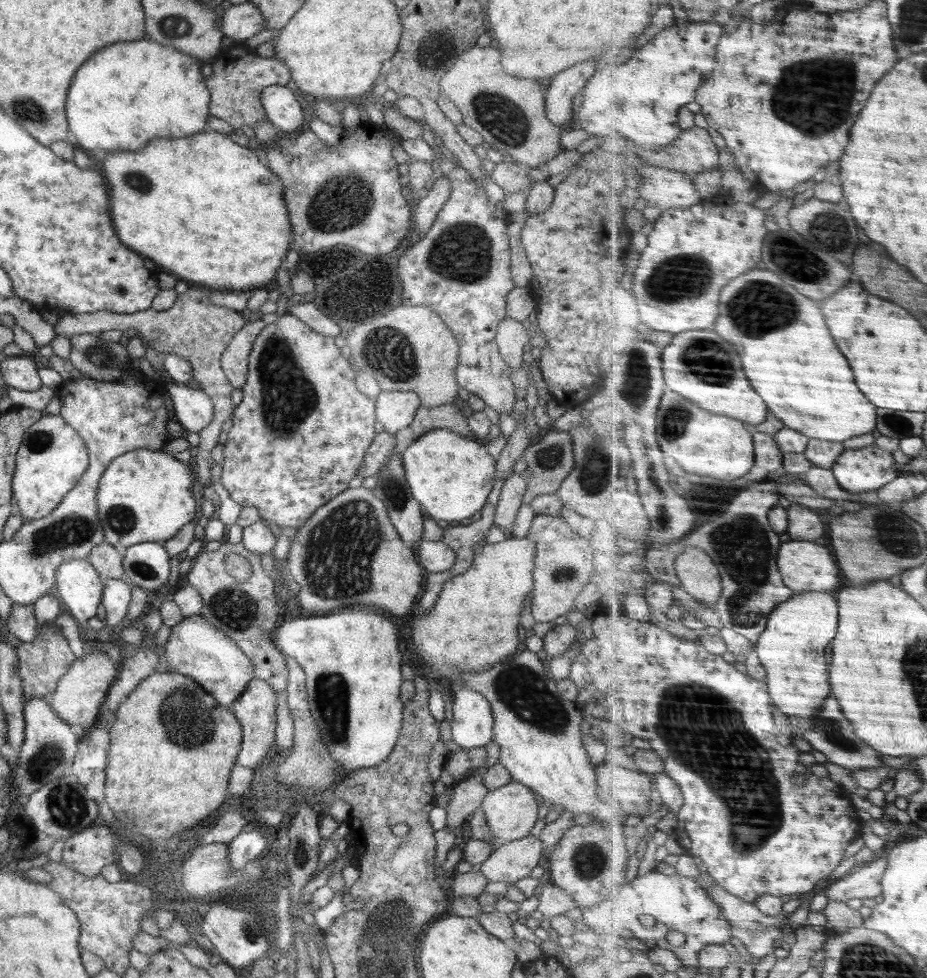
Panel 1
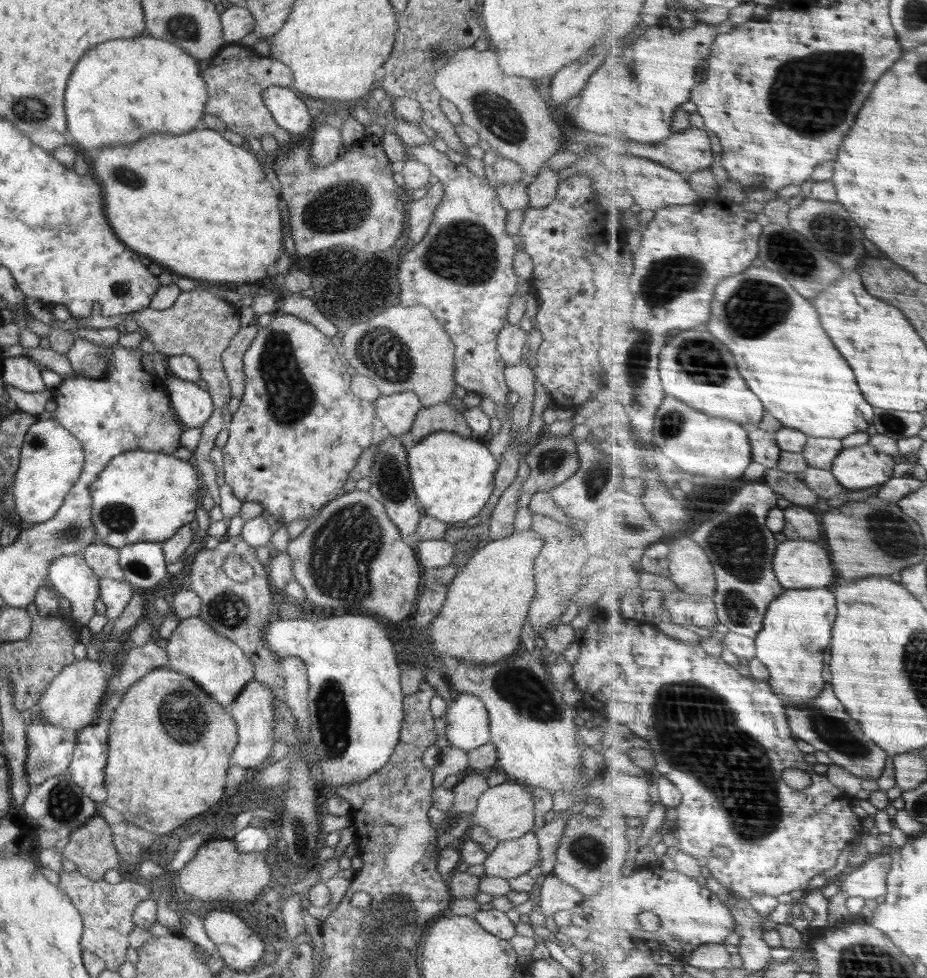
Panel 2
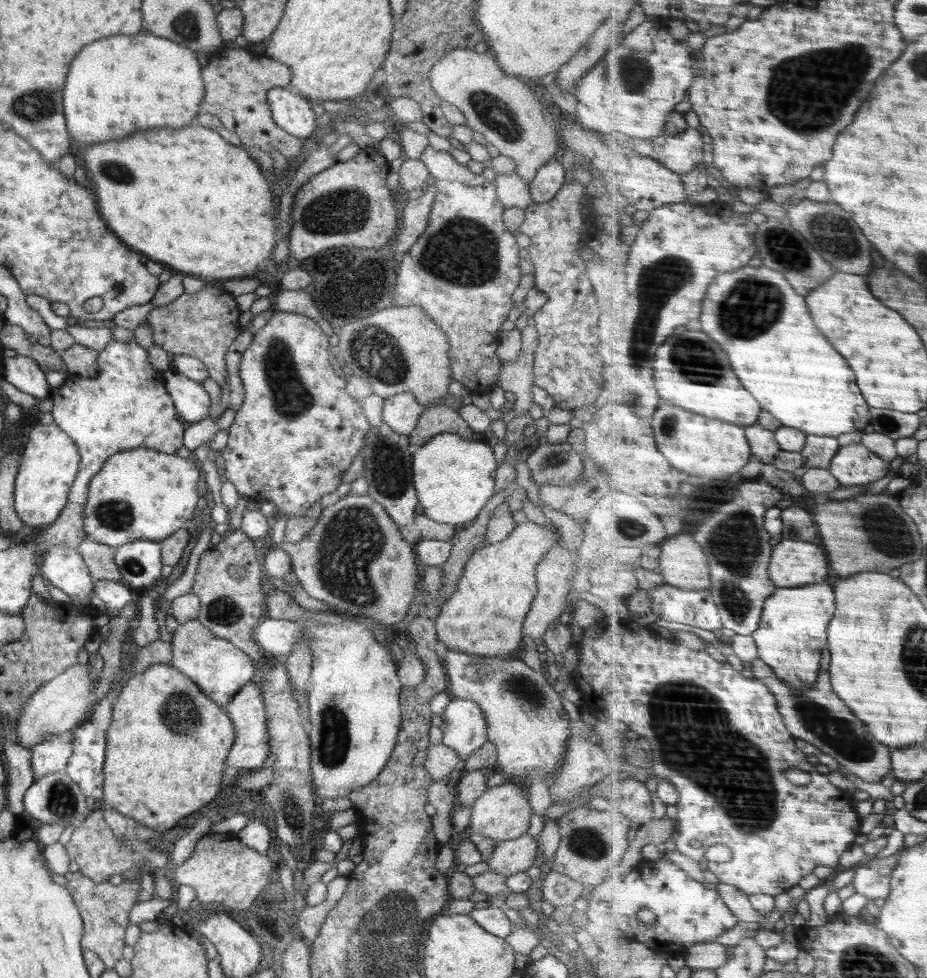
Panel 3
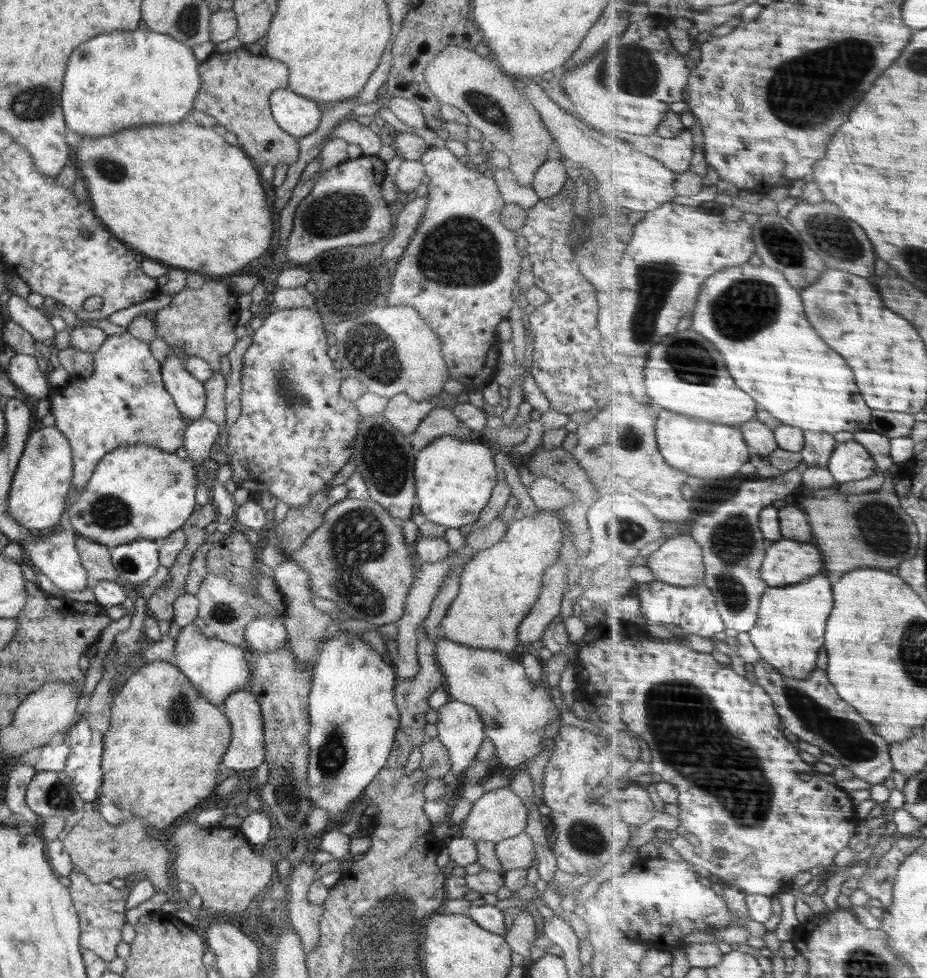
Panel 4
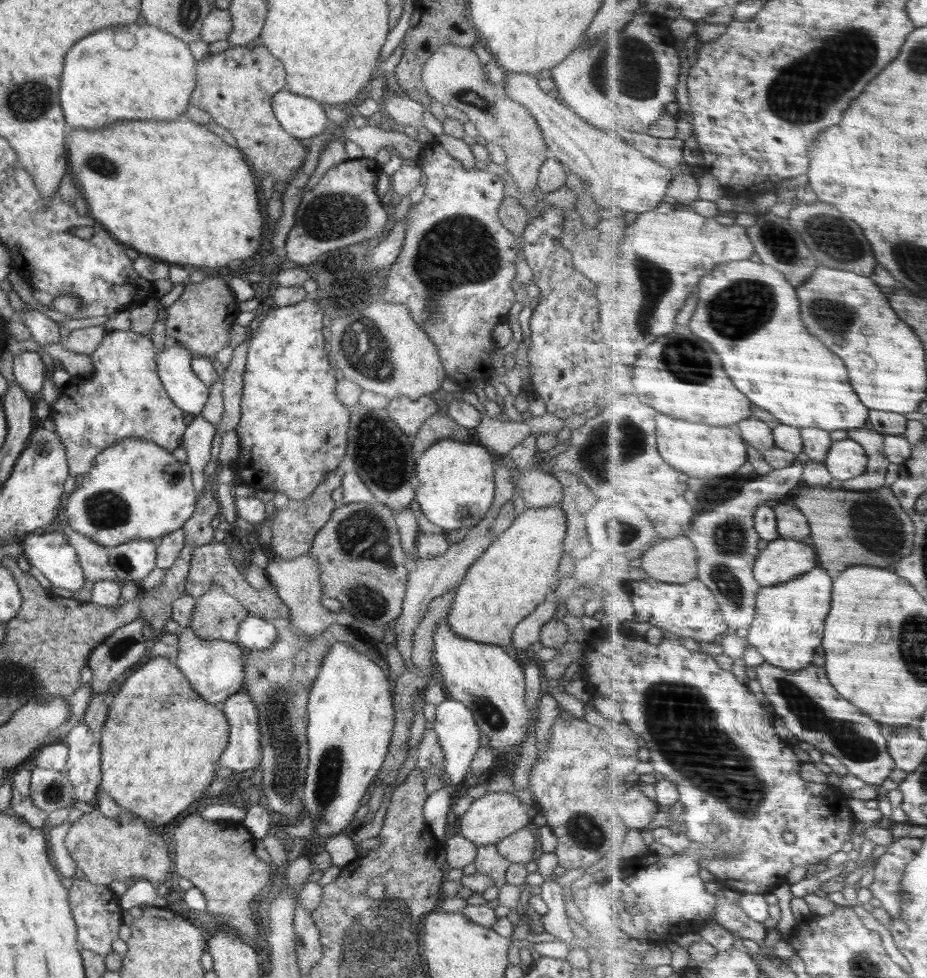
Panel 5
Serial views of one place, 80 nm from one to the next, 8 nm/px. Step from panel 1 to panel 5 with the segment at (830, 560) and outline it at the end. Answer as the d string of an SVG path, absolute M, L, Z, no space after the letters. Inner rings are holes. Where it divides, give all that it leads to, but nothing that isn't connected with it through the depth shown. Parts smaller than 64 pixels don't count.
M780 538L762 548L754 573L764 587L790 582L818 568L816 550L804 542Z

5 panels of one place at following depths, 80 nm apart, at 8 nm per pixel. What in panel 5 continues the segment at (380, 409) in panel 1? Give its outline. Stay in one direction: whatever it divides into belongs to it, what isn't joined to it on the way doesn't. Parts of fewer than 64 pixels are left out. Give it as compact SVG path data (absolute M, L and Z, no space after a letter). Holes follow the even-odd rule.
M429 395L418 400L412 400L407 396L394 397L389 399L385 409L388 417L394 420L402 432L414 435L418 433L426 419L430 418L432 414L439 413L438 405Z

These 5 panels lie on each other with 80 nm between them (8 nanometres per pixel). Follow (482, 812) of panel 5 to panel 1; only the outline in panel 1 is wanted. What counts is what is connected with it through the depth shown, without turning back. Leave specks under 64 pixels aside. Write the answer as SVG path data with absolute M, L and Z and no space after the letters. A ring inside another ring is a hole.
M512 780L496 790L488 791L483 798L480 810L482 810L487 820L486 824L495 838L501 842L510 842L530 835L530 830L536 826L536 820L538 820L538 803L537 795L531 788Z

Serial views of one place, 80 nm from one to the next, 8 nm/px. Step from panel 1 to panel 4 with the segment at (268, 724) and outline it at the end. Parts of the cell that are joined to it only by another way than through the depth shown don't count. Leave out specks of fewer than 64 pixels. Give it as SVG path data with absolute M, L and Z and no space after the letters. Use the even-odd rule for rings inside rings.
M240 689L230 694L230 697L222 705L226 718L231 722L232 738L224 753L224 764L238 774L253 773L260 764L265 762L266 749L263 733L263 716L258 700L253 691Z

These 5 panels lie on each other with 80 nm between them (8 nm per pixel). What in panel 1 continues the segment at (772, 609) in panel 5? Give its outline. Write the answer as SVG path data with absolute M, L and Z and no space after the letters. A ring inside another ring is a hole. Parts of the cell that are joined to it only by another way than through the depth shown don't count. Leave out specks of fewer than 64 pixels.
M832 592L795 593L772 613L768 628L756 646L756 652L767 671L767 682L774 702L790 718L796 734L813 728L832 684L828 676L826 650L838 634L840 606Z

